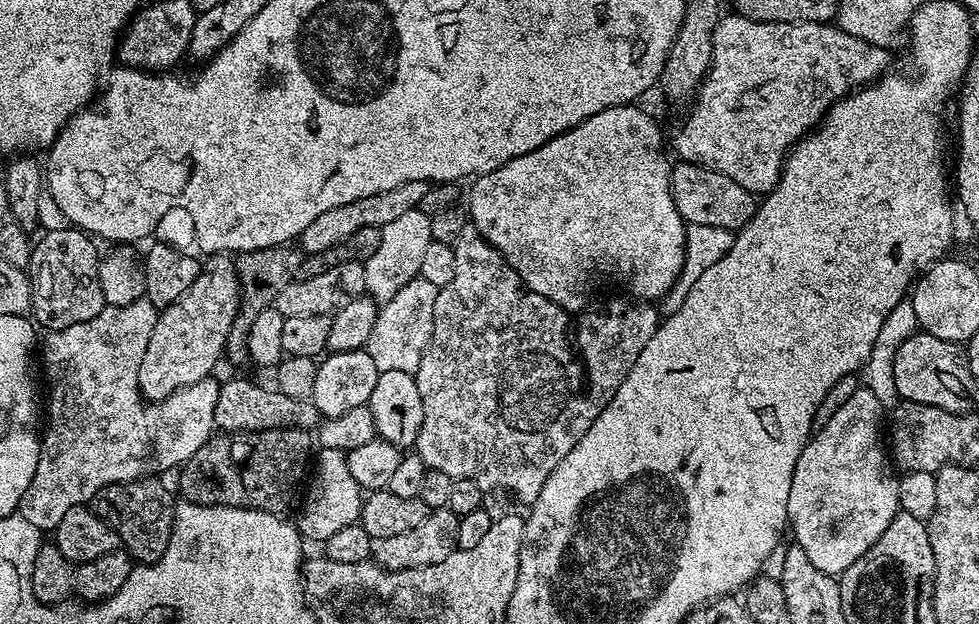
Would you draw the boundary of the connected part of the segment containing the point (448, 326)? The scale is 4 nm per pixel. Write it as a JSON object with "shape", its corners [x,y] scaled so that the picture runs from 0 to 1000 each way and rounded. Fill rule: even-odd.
{"shape":[[[481,362],[474,365],[461,396],[464,407],[464,446],[446,466],[441,540],[437,559],[431,567],[431,580],[423,598],[428,636],[431,638],[431,679],[427,689],[423,724],[431,734],[436,750],[451,753],[451,760],[460,760],[462,771],[479,769],[495,785],[512,782],[515,788],[524,788],[535,811],[542,811],[550,798],[550,792],[554,792],[554,779],[558,779],[558,766],[562,766],[570,740],[574,740],[578,728],[582,728],[582,721],[590,715],[594,696],[603,689],[607,670],[611,670],[611,663],[619,657],[623,638],[627,638],[631,619],[635,619],[635,612],[644,599],[644,587],[652,580],[652,567],[656,567],[660,548],[668,542],[672,500],[665,486],[647,484],[645,479],[636,478],[637,481],[627,482],[618,500],[597,497],[591,503],[585,503],[577,494],[571,494],[566,484],[554,478],[554,471],[545,471],[545,465],[538,462],[533,446],[515,418],[511,402],[501,394],[501,388],[492,383],[488,367]]]}

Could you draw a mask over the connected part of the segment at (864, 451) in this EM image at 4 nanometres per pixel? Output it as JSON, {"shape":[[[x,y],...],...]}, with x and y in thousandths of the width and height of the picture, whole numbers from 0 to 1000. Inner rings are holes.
{"shape":[[[875,620],[867,641],[854,659],[852,670],[848,670],[848,676],[826,704],[815,734],[815,747],[811,747],[805,800],[807,853],[809,846],[813,857],[810,859],[811,870],[823,885],[823,894],[827,894],[827,901],[831,901],[831,907],[845,923],[857,925],[865,910],[872,907],[872,901],[876,901],[876,894],[880,894],[880,888],[901,862],[901,849],[905,849],[915,822],[920,819],[917,798],[919,771],[916,758],[911,758],[912,745],[904,707],[903,712],[899,707],[899,665],[902,660],[904,665],[904,649],[893,638],[888,622]]]}

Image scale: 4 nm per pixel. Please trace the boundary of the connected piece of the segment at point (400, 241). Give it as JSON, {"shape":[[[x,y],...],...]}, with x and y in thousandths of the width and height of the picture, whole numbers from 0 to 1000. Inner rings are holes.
{"shape":[[[427,333],[415,337],[415,343],[410,343],[402,356],[398,356],[394,364],[388,367],[388,386],[386,401],[378,407],[378,413],[371,418],[372,438],[374,439],[373,470],[385,484],[391,484],[402,478],[415,452],[419,452],[423,444],[429,441],[431,413],[434,410],[435,394],[442,388],[441,370],[439,369],[440,346]]]}

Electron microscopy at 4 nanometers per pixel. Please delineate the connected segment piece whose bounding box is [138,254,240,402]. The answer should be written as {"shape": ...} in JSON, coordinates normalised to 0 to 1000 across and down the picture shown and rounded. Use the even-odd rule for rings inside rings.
{"shape":[[[217,407],[207,418],[202,446],[198,446],[198,458],[186,471],[178,486],[172,489],[160,505],[157,516],[157,535],[153,535],[153,550],[149,553],[149,567],[145,567],[145,587],[141,590],[143,628],[148,641],[162,644],[183,622],[194,619],[198,612],[211,607],[230,569],[231,542],[235,535],[235,522],[245,500],[245,449],[241,444],[241,418],[233,407]]]}

